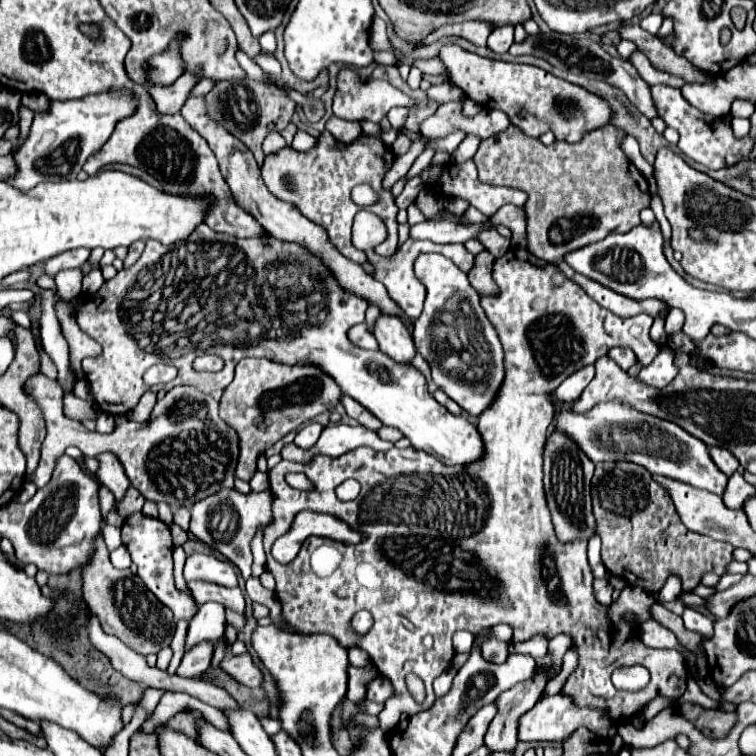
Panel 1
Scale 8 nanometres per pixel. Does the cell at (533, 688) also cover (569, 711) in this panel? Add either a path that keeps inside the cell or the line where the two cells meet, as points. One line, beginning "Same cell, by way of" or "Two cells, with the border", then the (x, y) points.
Two cells, with the border (518, 740), (519, 718), (526, 714), (527, 710), (531, 710), (544, 693)

